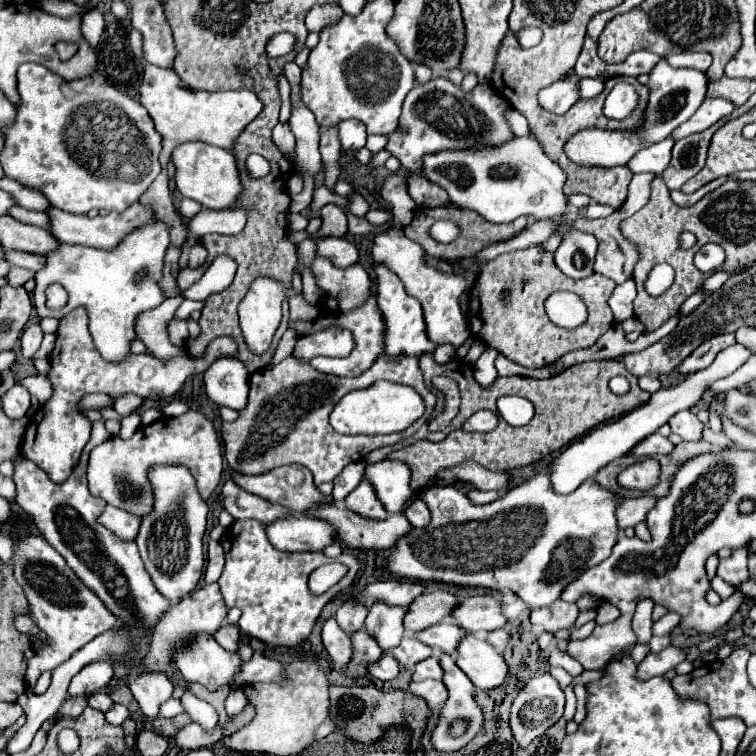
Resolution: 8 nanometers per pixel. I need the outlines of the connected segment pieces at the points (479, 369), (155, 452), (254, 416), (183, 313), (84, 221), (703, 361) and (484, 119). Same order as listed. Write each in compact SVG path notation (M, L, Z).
M487 347L482 353L478 362L476 362L476 372L474 372L474 378L486 388L490 386L494 380L496 380L496 368L494 368L494 362L499 352L493 348Z
M188 410L178 418L162 418L150 426L140 426L130 440L110 436L90 454L90 492L104 498L110 506L124 508L126 512L144 518L152 512L152 484L148 484L148 470L156 464L184 464L192 472L200 496L208 500L222 474L222 448L212 422L204 414Z
M382 354L366 372L356 378L320 374L310 364L294 360L292 356L272 368L254 372L250 376L248 406L240 412L236 422L222 422L222 438L228 466L236 474L264 474L282 464L304 464L312 472L314 484L322 484L332 482L346 464L364 460L368 452L410 438L408 430L404 434L388 436L344 436L328 424L328 414L346 392L366 388L380 378L416 388L426 400L426 420L432 418L436 408L436 396L424 384L416 356L388 358L386 354Z
M182 300L182 304L178 306L178 310L176 310L176 314L174 314L174 318L176 320L182 320L182 318L188 318L190 314L196 310L201 311L202 306L204 306L203 301L194 301L194 300Z
M140 202L132 204L124 212L110 212L106 218L102 218L102 216L96 216L96 218L76 216L76 214L68 214L68 212L58 210L58 208L52 208L52 206L46 210L46 214L50 218L48 232L58 242L66 242L66 244L86 244L86 246L94 246L94 248L114 248L126 234L130 234L130 230L152 222L150 212Z
M718 334L710 340L706 340L704 344L700 344L682 364L680 364L680 372L682 374L690 374L690 372L696 372L696 370L702 370L706 366L710 366L716 358L716 354L724 348L728 348L730 344L734 344L734 334Z
M432 78L426 84L416 84L404 104L402 104L402 116L398 128L388 136L386 150L400 160L404 168L410 168L412 176L408 180L408 192L414 198L418 206L446 206L450 202L448 194L428 182L426 178L416 178L418 170L422 166L422 156L440 152L446 148L470 148L480 144L502 144L510 140L514 134L510 132L504 110L508 108L508 102L504 96L500 96L490 84L478 84L472 92L462 92L458 86L454 86L448 78Z

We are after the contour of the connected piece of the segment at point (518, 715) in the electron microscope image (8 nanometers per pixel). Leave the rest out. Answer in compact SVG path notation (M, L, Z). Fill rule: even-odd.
M548 672L536 674L520 690L510 708L510 728L514 740L520 744L520 748L526 748L534 738L542 736L550 726L554 726L562 718L562 712L564 712L564 692L558 686L558 682Z

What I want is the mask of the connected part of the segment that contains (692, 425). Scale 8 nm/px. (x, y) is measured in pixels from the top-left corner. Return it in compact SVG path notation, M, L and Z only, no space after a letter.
M682 410L678 412L676 416L670 418L670 428L674 434L682 436L684 440L690 440L690 442L696 442L702 438L702 432L704 432L704 424L696 418L694 412L690 410Z

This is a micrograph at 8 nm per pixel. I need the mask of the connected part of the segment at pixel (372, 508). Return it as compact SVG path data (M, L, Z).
M362 480L352 492L350 496L344 500L346 508L356 512L358 516L372 516L372 520L384 520L384 516L388 516L388 512L384 510L384 506L380 504L380 500L376 498L374 490L370 488L370 484L366 480Z

